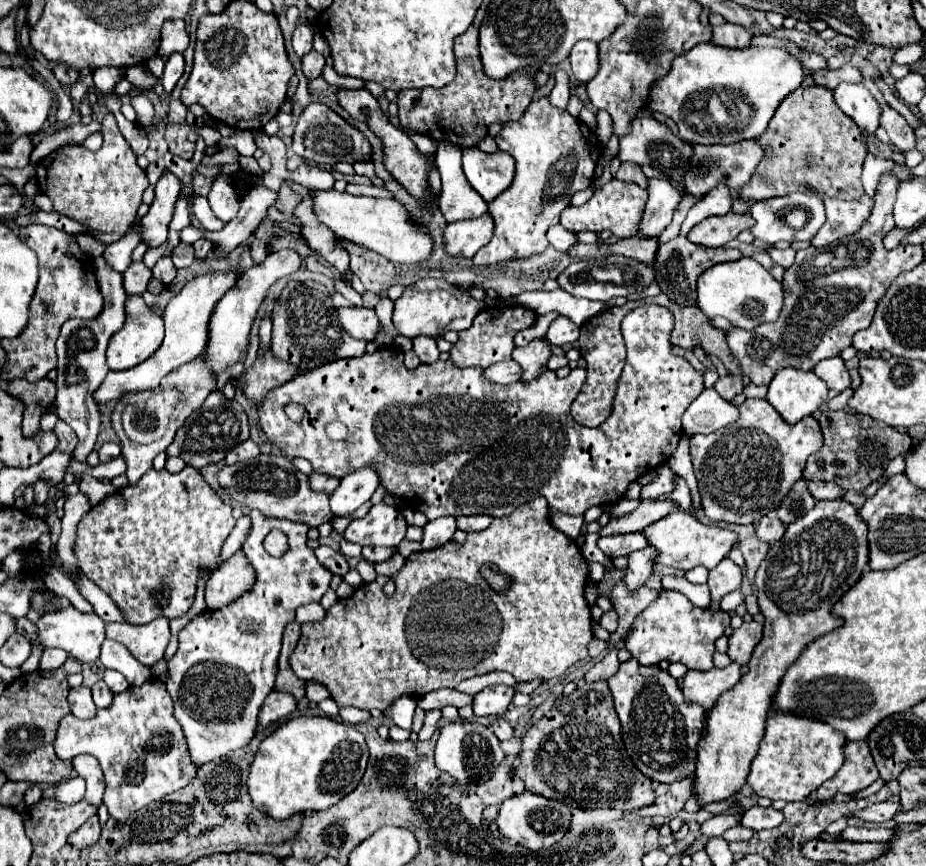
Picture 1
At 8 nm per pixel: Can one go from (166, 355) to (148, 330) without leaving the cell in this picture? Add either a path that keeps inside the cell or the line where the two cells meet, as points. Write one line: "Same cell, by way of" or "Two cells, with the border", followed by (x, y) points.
Two cells, with the border (111, 370), (123, 371), (136, 367), (136, 365), (149, 359), (158, 350), (165, 337), (165, 325), (162, 316)

